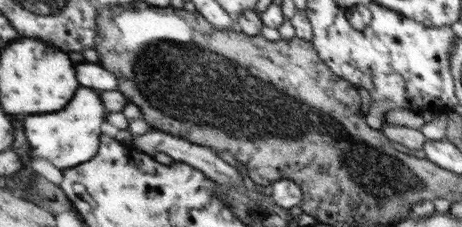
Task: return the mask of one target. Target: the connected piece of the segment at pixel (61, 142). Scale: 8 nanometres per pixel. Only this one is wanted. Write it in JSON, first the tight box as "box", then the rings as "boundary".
{"box":[24,88,106,170],"boundary":[[[80,88],[72,98],[72,104],[64,112],[50,112],[40,116],[28,116],[24,122],[26,136],[30,142],[30,154],[40,160],[50,160],[56,168],[66,170],[96,156],[100,146],[100,126],[106,120],[106,108],[100,99],[100,92],[94,88]]]}

